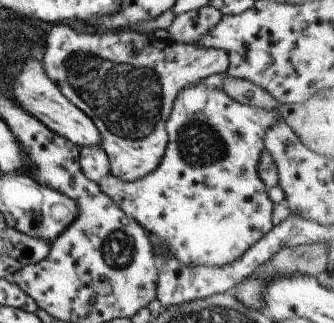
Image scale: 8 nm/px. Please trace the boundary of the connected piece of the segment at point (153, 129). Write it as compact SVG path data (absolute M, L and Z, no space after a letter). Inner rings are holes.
M59 23L48 31L41 63L46 77L58 87L62 96L82 111L100 133L100 148L107 156L109 174L122 181L135 181L154 171L164 156L168 143L164 126L178 91L203 81L212 73L225 74L229 58L222 49L196 47L169 38L157 39L149 33L128 30L80 33Z

